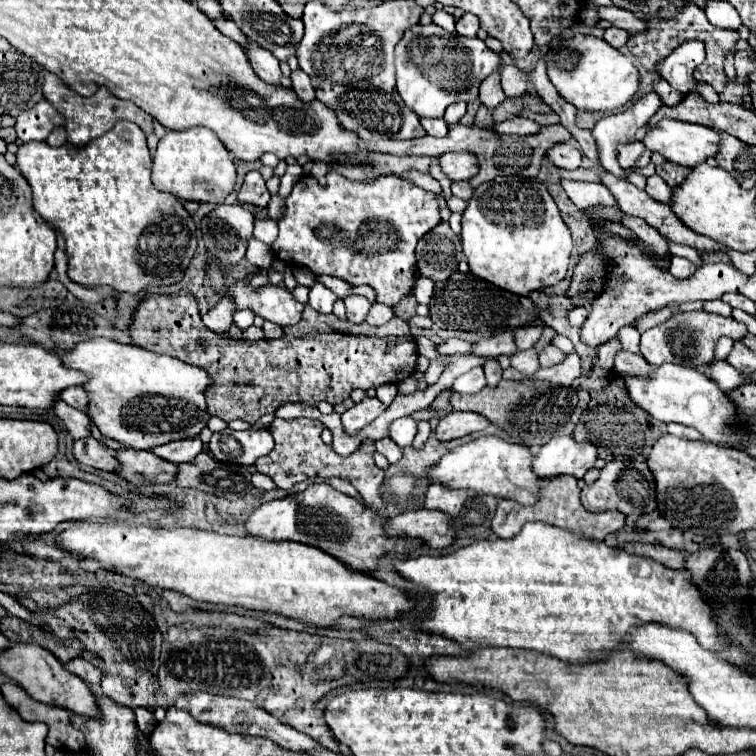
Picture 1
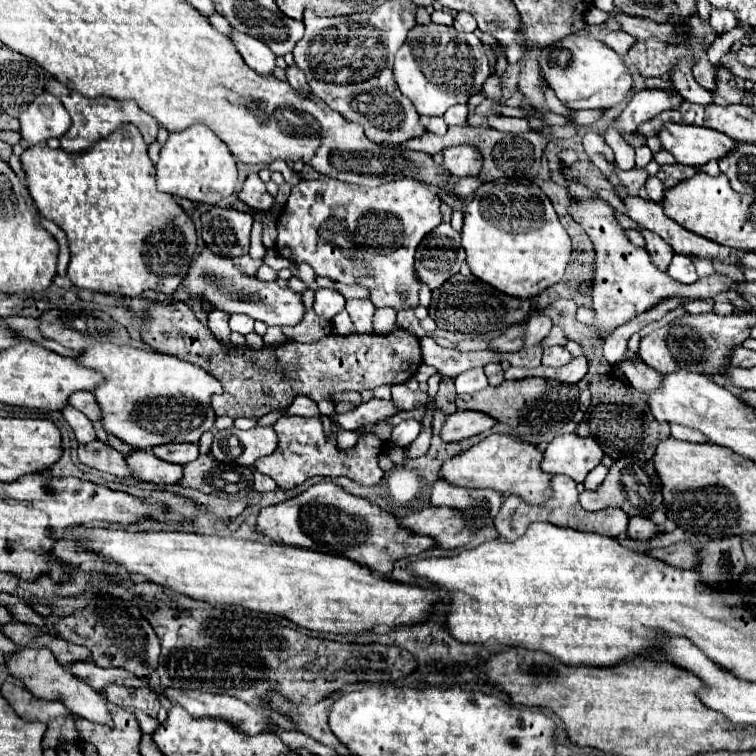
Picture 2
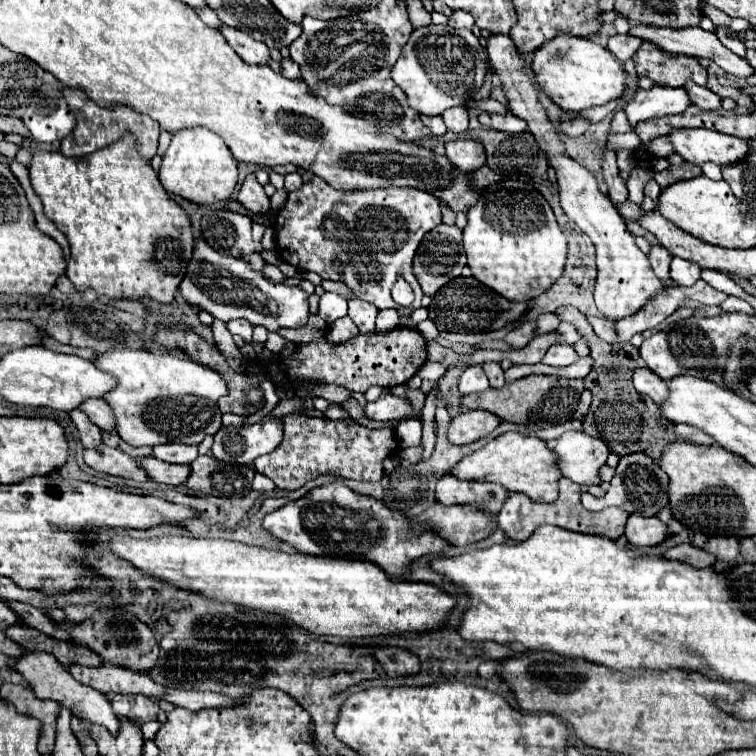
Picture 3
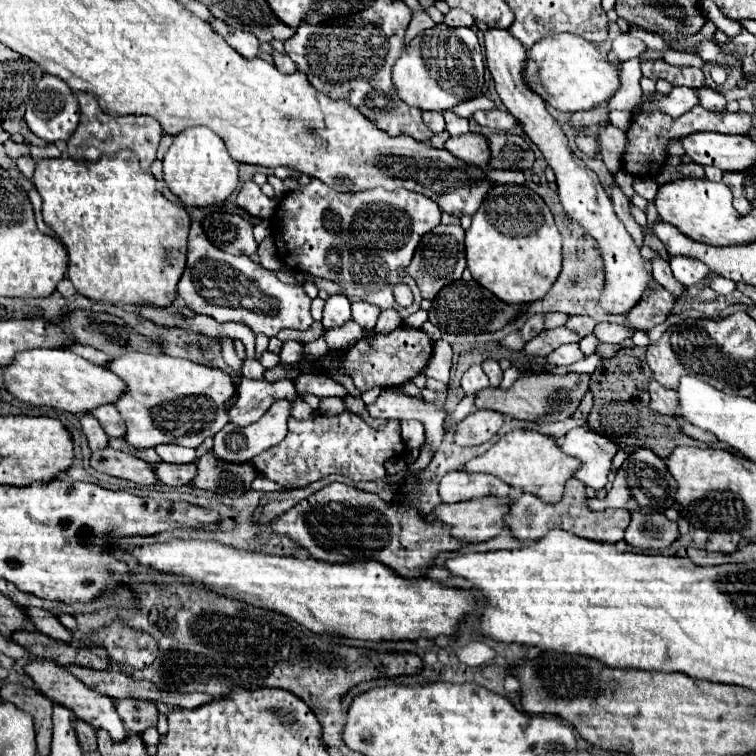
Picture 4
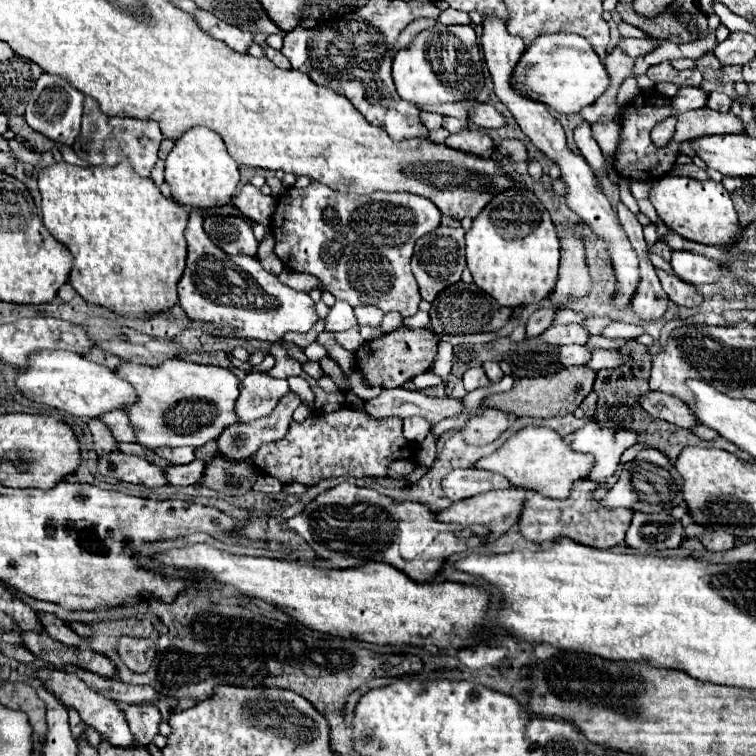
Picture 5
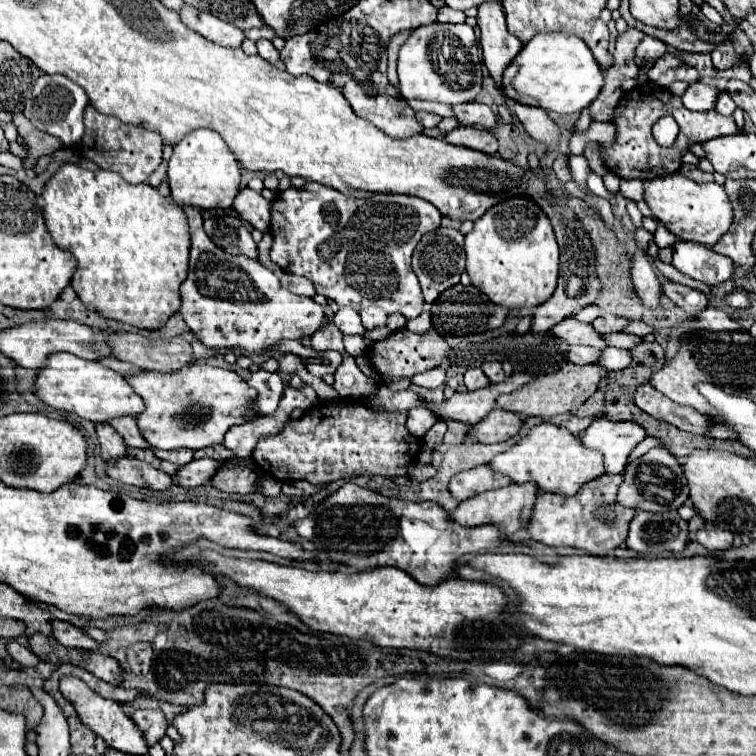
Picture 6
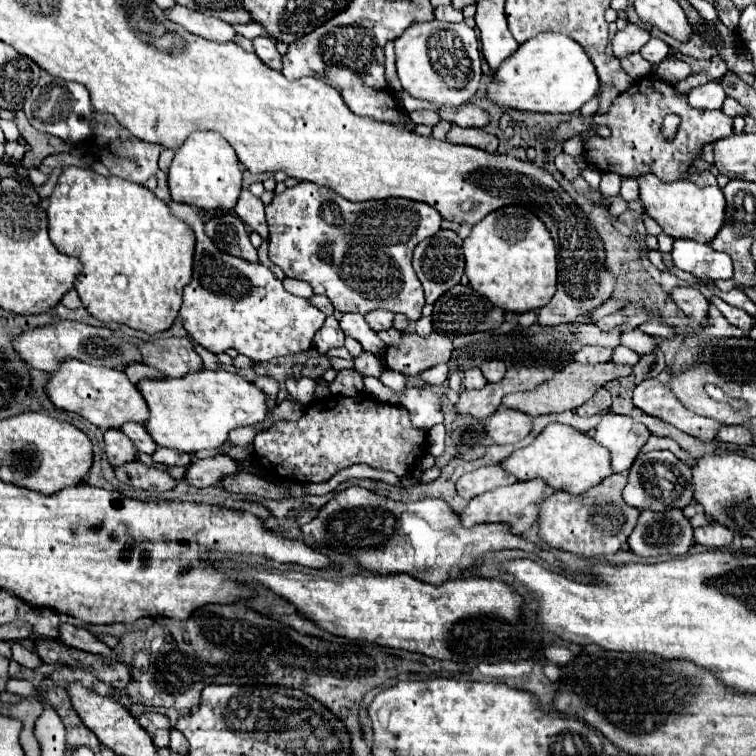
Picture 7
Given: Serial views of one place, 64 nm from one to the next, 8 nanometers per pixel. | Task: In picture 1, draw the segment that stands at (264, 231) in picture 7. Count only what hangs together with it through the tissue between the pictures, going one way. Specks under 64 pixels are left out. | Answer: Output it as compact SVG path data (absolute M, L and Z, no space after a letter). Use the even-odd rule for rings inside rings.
M252 170L246 174L244 178L244 184L238 192L238 200L240 202L246 202L246 204L254 204L254 206L260 206L260 208L266 208L268 202L270 202L270 192L266 188L266 182L264 178L260 176L258 170Z

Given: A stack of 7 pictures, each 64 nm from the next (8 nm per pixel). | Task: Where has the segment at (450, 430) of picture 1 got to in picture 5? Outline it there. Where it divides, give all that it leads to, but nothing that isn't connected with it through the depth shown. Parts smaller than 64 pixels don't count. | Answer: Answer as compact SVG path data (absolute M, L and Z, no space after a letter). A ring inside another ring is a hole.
M486 408L482 416L468 420L466 428L460 434L468 444L482 446L482 444L490 444L496 438L500 438L500 434L508 430L510 424L512 424L510 414L500 412L496 408Z

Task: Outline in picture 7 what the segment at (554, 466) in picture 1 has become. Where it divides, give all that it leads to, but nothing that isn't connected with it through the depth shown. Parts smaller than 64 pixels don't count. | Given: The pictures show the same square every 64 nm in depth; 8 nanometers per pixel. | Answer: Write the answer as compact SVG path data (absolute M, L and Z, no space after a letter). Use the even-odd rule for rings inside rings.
M604 414L598 428L590 434L598 444L606 446L612 454L612 470L628 472L640 450L650 438L650 432L644 424L634 422L628 416Z

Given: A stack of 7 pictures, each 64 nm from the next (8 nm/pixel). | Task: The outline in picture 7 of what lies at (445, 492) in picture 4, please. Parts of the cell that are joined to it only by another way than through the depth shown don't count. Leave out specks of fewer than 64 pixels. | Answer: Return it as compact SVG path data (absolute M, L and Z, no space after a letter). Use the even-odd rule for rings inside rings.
M496 464L496 466L484 466L470 474L464 474L456 482L456 490L462 498L472 500L474 496L478 496L482 492L488 492L488 490L494 490L498 486L506 486L512 482L516 482L516 476L504 472L504 468L498 468L498 464Z

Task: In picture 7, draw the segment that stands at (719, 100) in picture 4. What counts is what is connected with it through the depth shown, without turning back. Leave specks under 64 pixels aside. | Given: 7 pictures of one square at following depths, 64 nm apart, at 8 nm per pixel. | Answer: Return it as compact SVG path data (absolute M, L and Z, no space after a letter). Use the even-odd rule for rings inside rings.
M726 98L724 106L722 106L722 112L728 114L728 116L732 116L732 118L734 116L746 116L748 114L748 110L744 106L740 106L740 102L734 100L734 98Z

